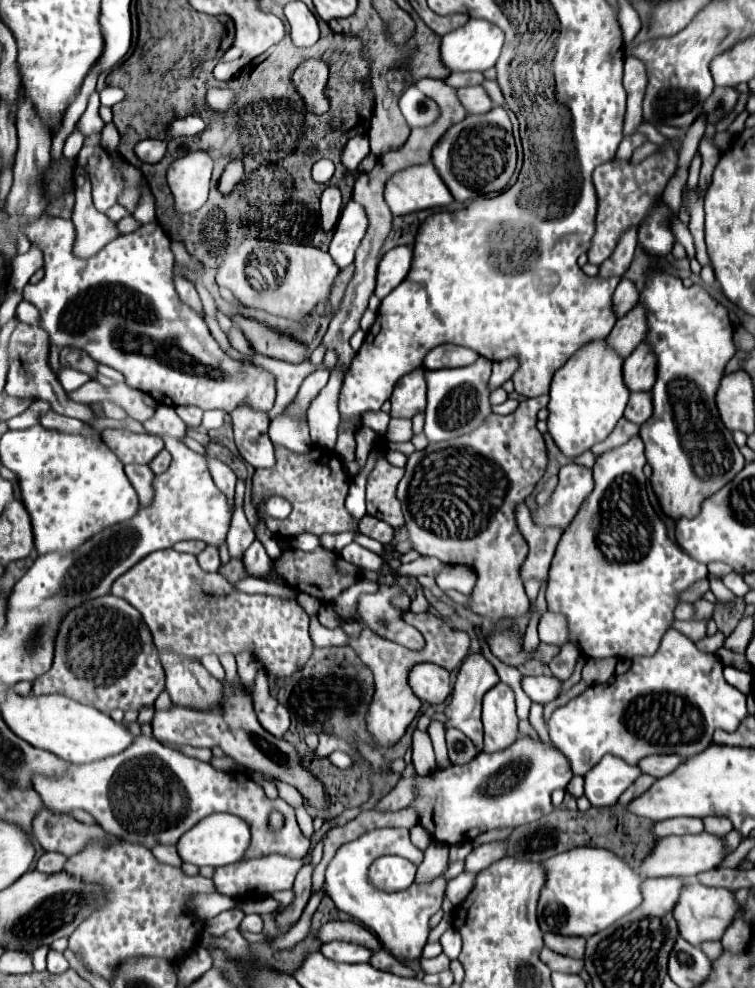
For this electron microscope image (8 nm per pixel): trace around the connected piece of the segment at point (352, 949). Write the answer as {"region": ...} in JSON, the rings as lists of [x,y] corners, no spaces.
{"region":[[[331,941],[321,945],[321,953],[327,959],[341,961],[341,963],[367,963],[371,959],[371,951],[355,945],[355,943],[345,943],[345,941]]]}

